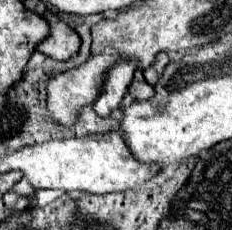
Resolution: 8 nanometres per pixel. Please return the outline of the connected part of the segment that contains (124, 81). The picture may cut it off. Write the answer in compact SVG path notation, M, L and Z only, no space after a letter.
M120 61L118 65L114 65L110 69L102 95L92 105L94 113L98 113L98 117L110 117L120 107L124 95L128 93L128 85L134 77L134 71L136 71L136 67L132 61Z

